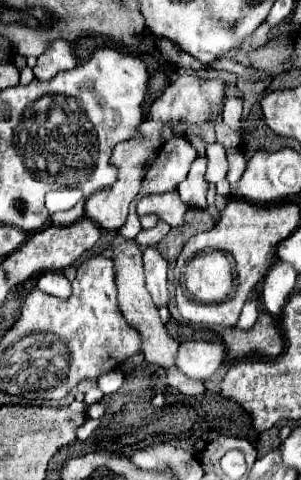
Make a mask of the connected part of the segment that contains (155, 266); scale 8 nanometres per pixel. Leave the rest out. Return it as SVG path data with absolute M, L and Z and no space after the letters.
M146 248L142 252L144 260L144 274L146 274L146 288L158 308L170 304L168 292L168 262L156 248Z

